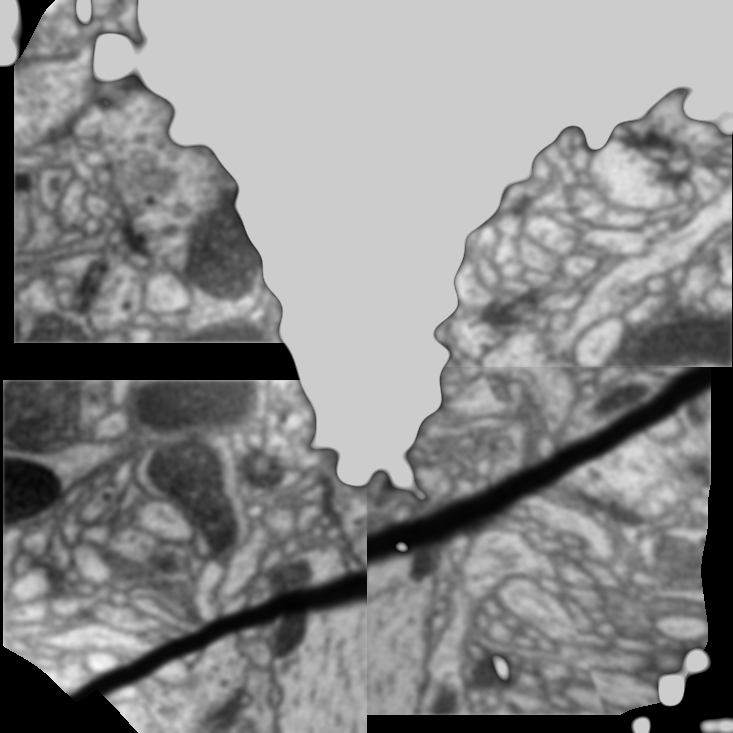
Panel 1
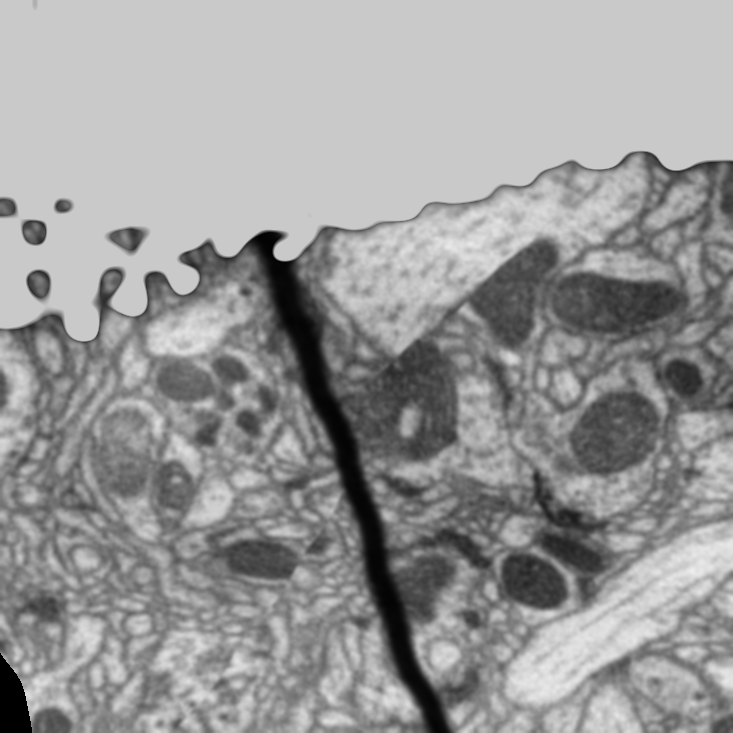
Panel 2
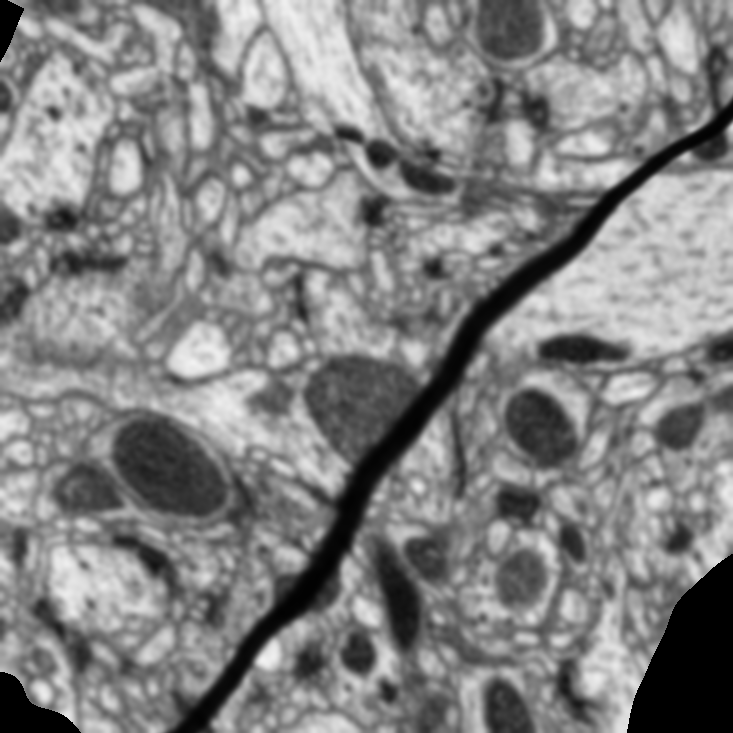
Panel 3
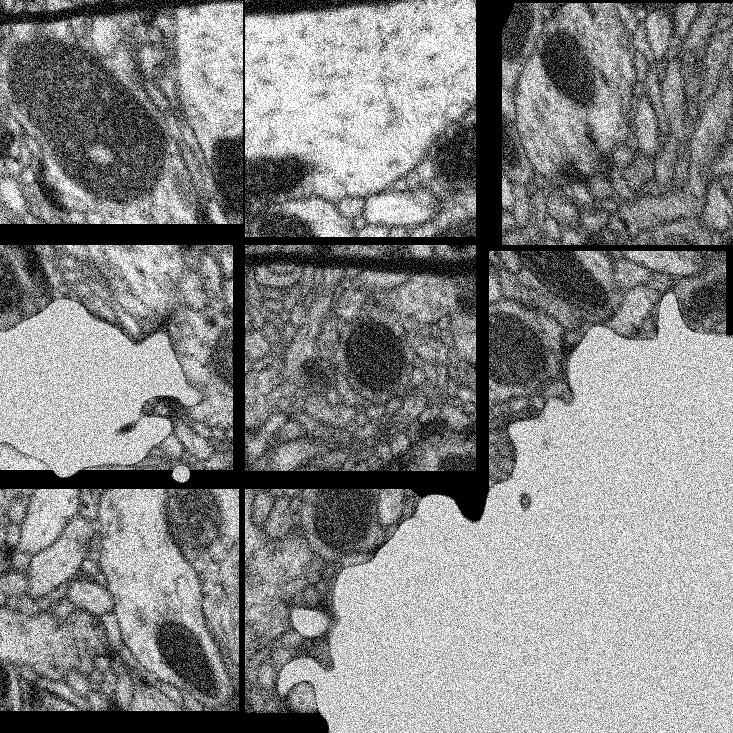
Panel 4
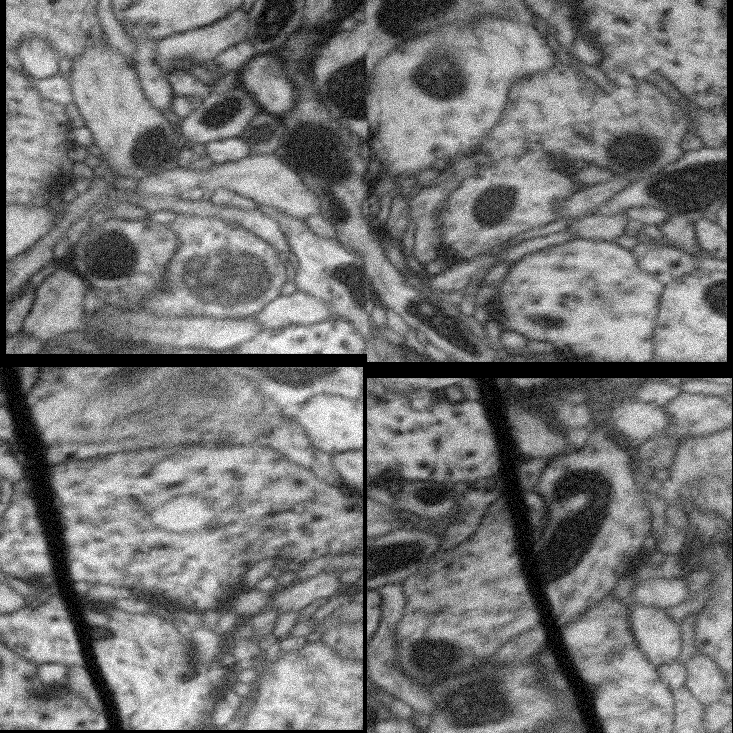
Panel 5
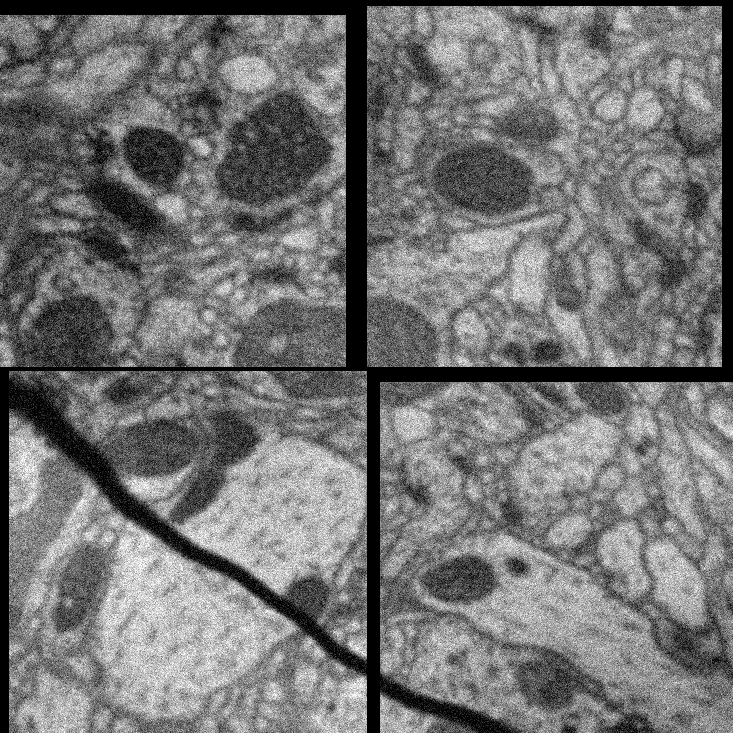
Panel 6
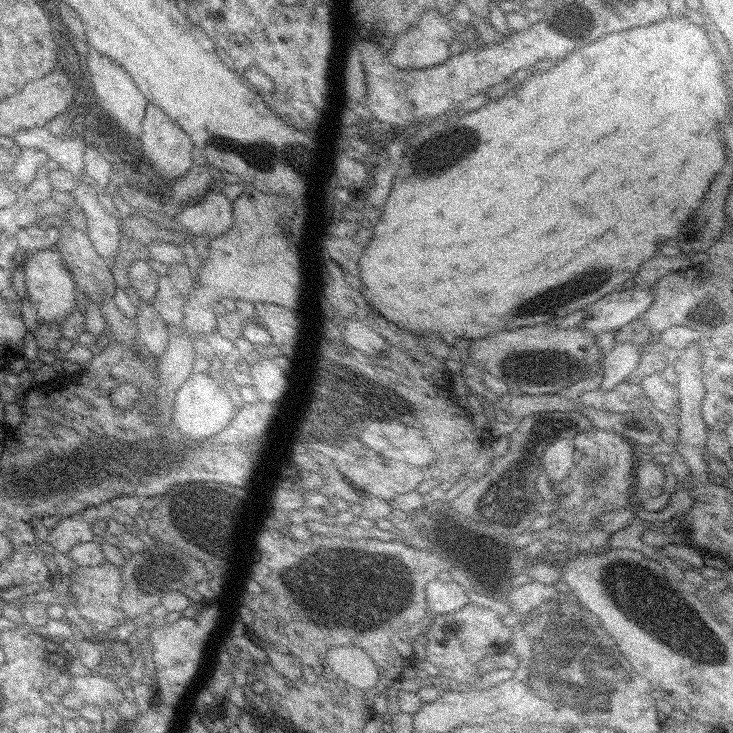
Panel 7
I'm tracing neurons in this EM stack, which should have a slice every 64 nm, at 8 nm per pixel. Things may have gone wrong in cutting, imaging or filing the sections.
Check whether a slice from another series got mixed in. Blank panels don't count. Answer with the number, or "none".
5

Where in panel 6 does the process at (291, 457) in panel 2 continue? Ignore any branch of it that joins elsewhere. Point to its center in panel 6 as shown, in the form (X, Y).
(469, 331)

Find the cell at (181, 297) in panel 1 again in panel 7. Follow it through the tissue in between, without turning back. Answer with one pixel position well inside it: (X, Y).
(446, 598)

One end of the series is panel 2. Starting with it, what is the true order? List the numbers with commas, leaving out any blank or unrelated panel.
2, 4, 6, 3, 7, 1

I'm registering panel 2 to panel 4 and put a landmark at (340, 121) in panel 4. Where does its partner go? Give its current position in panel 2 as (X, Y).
(527, 217)

